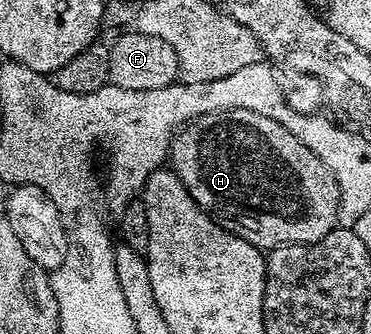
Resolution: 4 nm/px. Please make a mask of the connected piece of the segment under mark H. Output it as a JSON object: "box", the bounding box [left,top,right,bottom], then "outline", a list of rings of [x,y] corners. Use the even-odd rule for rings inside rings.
{"box":[168,109,341,253],"outline":[[[235,109],[192,119],[173,136],[168,158],[171,170],[183,181],[193,200],[208,211],[219,226],[235,233],[235,237],[243,237],[243,241],[261,248],[262,252],[268,253],[288,243],[314,243],[338,226],[341,190],[333,174],[299,137],[279,125],[279,121],[263,117],[263,113]]]}

